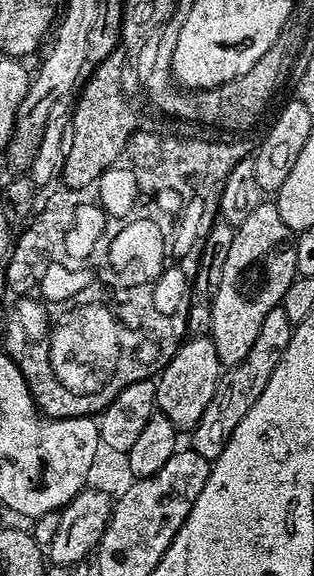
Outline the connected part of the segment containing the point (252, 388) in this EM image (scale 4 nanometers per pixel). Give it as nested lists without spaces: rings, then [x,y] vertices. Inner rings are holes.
[[[282,306],[272,308],[268,316],[264,316],[264,324],[260,328],[260,336],[256,336],[256,344],[252,344],[248,356],[238,366],[231,366],[223,373],[216,384],[216,392],[212,392],[212,400],[208,400],[208,408],[204,408],[204,416],[189,431],[189,449],[200,456],[211,460],[224,452],[224,444],[236,432],[236,424],[248,416],[248,411],[256,400],[260,400],[260,392],[268,388],[268,380],[272,380],[272,372],[276,372],[276,364],[280,364],[280,356],[284,356],[284,348],[288,348],[288,340],[294,335],[294,327],[291,326],[288,316]]]

